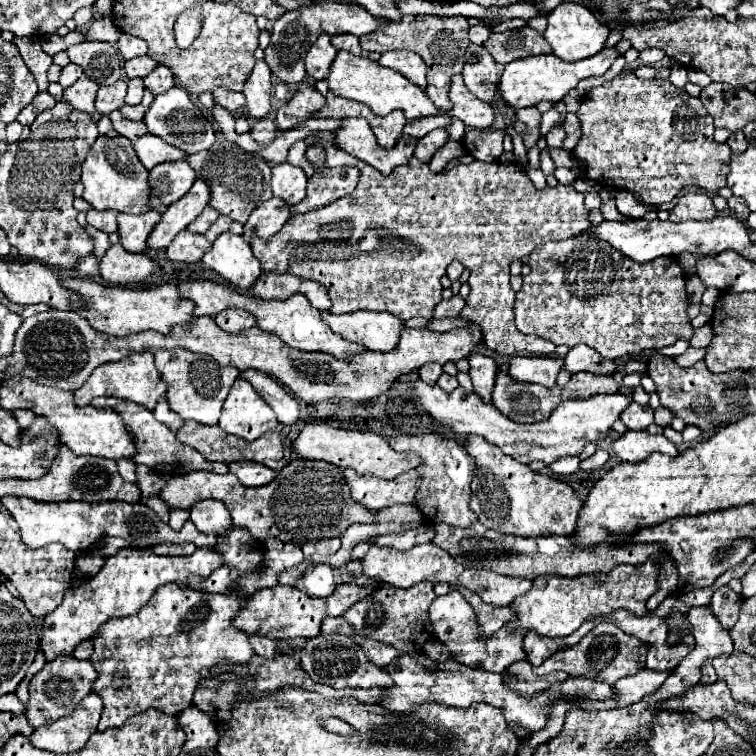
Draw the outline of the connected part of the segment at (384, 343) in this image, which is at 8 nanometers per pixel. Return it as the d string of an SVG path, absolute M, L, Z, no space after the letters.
M322 310L322 316L334 334L348 342L362 344L372 352L392 350L402 328L402 320L388 312L354 310L346 314L332 314L330 310Z

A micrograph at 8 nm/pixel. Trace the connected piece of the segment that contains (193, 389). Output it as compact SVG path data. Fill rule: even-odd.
M182 348L156 352L156 366L162 370L164 382L168 384L168 404L176 414L180 414L186 420L190 418L208 426L218 424L224 398L228 396L232 382L238 378L238 370L234 366L220 366L206 354L196 354ZM196 362L198 368L192 368Z

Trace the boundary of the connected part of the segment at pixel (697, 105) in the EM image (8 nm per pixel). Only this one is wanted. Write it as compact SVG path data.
M624 70L610 82L584 94L578 118L582 122L582 138L574 148L574 156L582 166L582 174L600 184L628 188L640 194L644 204L654 206L672 202L686 186L698 186L708 192L718 192L726 186L730 148L714 140L714 122L704 104L668 80L640 80L630 70Z

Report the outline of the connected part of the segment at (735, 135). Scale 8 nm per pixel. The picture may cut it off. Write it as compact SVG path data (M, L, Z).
M742 130L732 132L730 138L726 140L726 144L728 144L728 146L732 148L732 152L736 152L736 154L740 154L740 152L744 152L744 150L748 148L748 140L746 140L746 136L744 136Z

